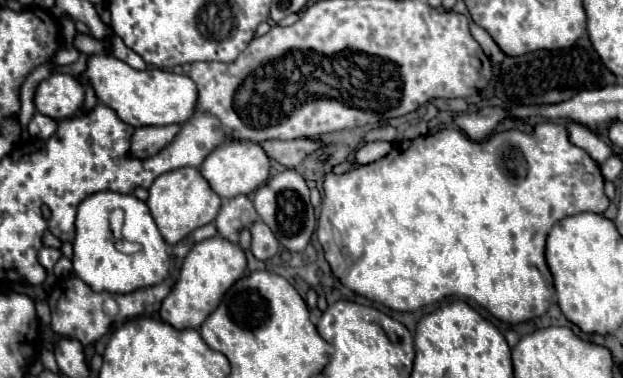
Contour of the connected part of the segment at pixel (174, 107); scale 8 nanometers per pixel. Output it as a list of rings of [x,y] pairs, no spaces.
[[[91,55],[87,69],[79,77],[83,83],[91,83],[95,87],[97,99],[111,109],[117,111],[119,119],[133,127],[147,125],[183,125],[191,119],[197,105],[197,85],[191,77],[177,75],[165,69],[145,69],[137,71],[129,67],[125,61],[115,59],[111,55]]]

